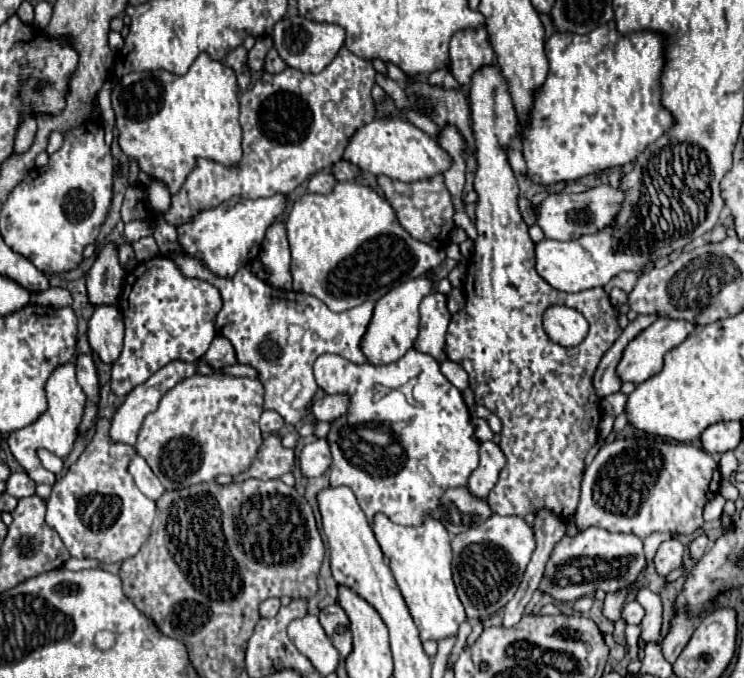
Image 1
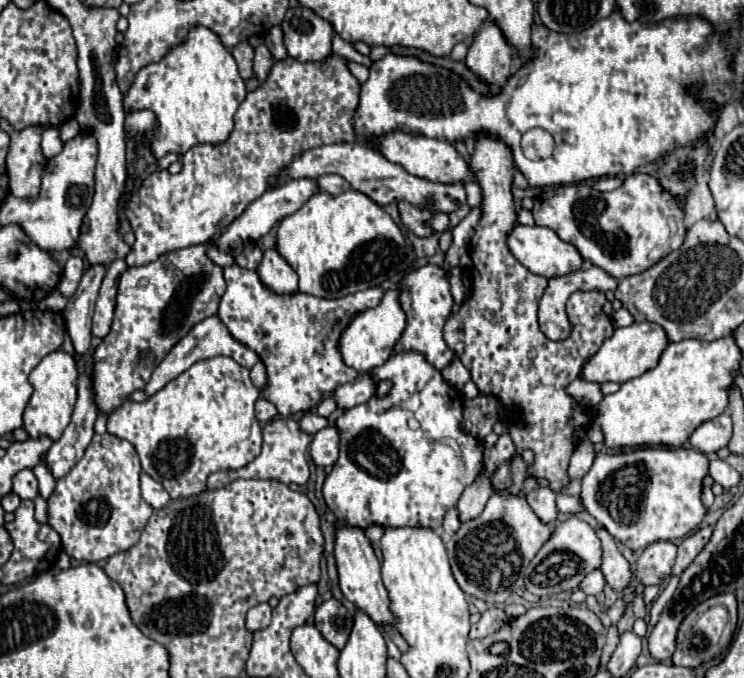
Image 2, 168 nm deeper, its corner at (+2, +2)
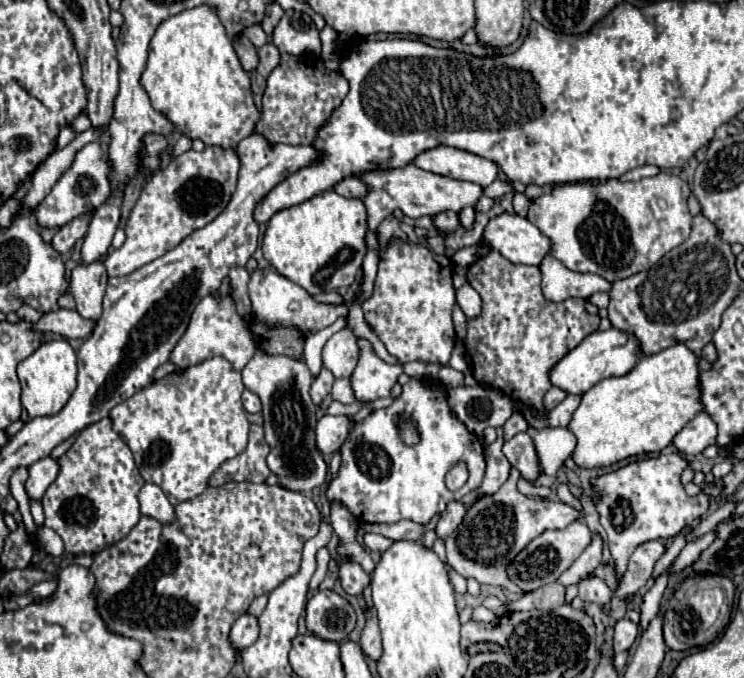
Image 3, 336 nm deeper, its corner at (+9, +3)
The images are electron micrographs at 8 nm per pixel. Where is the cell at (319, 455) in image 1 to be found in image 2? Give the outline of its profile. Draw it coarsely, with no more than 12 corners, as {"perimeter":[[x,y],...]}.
{"perimeter":[[339,429],[313,435],[309,453],[319,467],[339,457]]}

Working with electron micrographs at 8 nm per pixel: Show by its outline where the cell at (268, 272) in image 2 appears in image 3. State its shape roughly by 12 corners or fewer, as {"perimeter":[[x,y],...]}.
{"perimeter":[[256,268],[248,292],[266,324],[314,334],[348,314],[274,268]]}

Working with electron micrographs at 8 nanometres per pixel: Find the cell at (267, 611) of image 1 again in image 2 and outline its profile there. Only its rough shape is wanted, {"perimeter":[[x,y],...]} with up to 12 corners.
{"perimeter":[[267,603],[249,609],[247,631],[265,629],[271,623],[271,607]]}

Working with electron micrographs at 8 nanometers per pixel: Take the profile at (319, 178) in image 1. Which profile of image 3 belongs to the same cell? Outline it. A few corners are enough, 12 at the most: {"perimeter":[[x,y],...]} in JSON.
{"perimeter":[[354,176],[340,180],[334,186],[346,198],[362,198],[364,186]]}

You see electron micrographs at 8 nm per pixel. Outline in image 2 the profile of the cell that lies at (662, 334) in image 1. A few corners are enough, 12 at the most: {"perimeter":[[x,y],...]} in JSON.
{"perimeter":[[655,323],[617,327],[581,379],[625,383],[659,363],[667,335]]}

